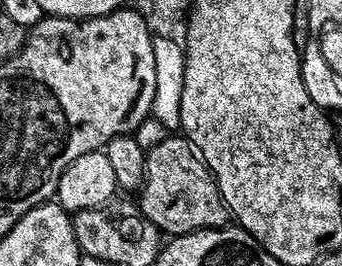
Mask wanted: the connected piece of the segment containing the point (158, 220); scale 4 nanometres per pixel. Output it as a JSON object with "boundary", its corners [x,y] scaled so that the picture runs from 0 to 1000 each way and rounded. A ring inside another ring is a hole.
{"boundary":[[[491,504],[482,526],[430,560],[421,688],[409,695],[404,733],[409,805],[494,891],[588,872],[596,857],[652,857],[673,827],[667,778],[655,771],[605,617],[556,530],[526,504]]]}

